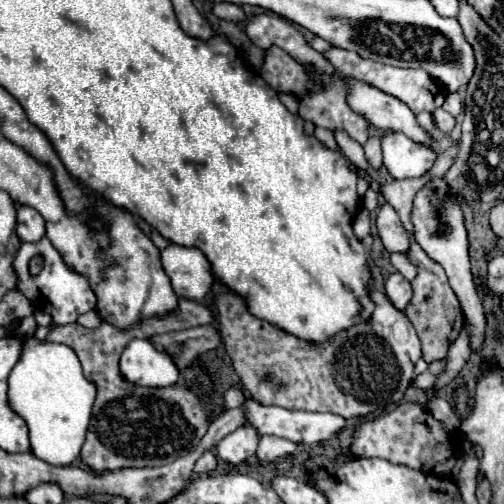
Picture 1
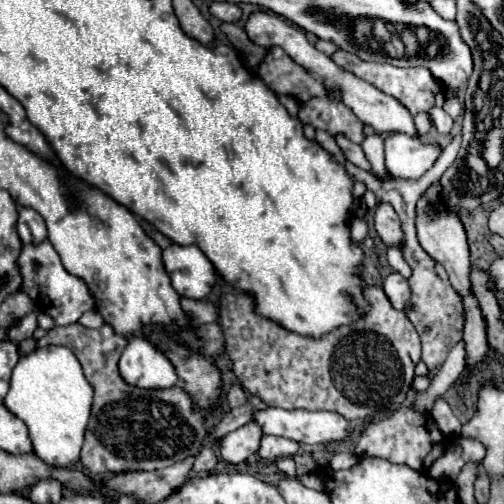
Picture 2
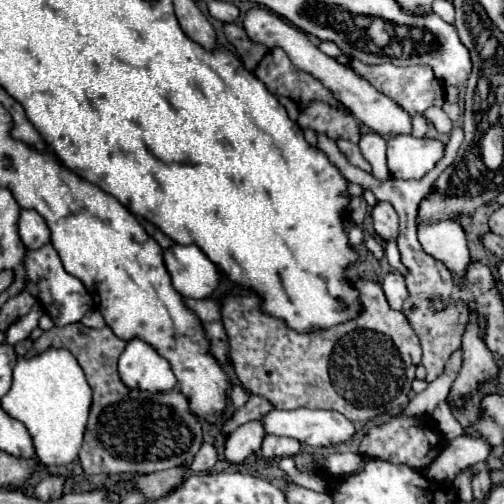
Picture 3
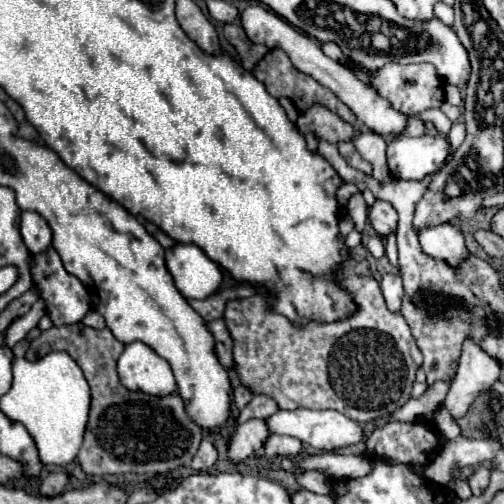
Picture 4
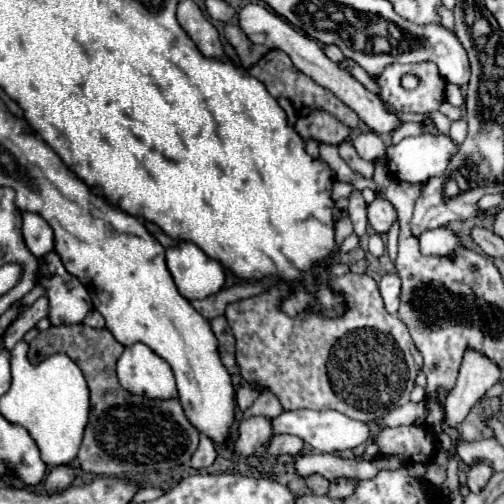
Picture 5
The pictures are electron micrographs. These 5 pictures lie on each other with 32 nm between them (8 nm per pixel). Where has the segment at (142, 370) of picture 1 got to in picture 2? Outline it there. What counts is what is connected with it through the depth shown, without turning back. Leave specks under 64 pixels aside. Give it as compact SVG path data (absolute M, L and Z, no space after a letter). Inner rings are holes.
M132 338L120 356L120 376L126 384L162 390L178 384L176 370L170 360L144 338Z

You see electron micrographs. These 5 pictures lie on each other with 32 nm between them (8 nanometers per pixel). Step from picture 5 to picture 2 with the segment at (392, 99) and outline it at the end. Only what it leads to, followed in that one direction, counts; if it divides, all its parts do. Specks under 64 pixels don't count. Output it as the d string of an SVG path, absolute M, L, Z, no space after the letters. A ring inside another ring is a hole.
M338 50L336 54L330 56L338 66L350 70L352 74L356 74L358 78L364 78L366 82L370 82L372 86L376 86L378 90L396 98L402 106L406 106L410 110L410 114L418 114L418 112L428 112L432 106L442 106L446 96L444 96L444 88L440 86L440 82L436 82L436 78L432 76L432 72L428 68L416 66L416 68L396 68L392 64L376 64L376 62L364 62L360 60L356 54Z

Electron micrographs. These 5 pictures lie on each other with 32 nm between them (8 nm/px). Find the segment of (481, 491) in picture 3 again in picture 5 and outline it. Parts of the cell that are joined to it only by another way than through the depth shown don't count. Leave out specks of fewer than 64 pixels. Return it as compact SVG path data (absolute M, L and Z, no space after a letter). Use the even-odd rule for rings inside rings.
M478 462L466 470L466 484L472 492L480 492L492 476L492 466L486 462Z

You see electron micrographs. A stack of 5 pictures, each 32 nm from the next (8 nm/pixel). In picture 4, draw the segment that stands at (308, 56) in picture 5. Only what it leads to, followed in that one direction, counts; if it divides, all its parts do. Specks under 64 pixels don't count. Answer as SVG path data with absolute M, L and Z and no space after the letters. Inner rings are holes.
M252 4L240 14L240 20L242 20L242 28L244 28L246 36L254 44L264 44L268 48L282 48L300 72L312 76L316 82L320 82L322 86L332 90L358 116L358 120L364 122L372 132L376 132L376 134L398 134L406 128L408 120L402 112L396 112L396 108L392 108L392 104L388 104L388 100L384 100L374 88L360 82L348 66L328 58L314 40L310 40L304 32L298 32L292 24L288 24L284 18L280 18L272 10L264 8L260 4Z

